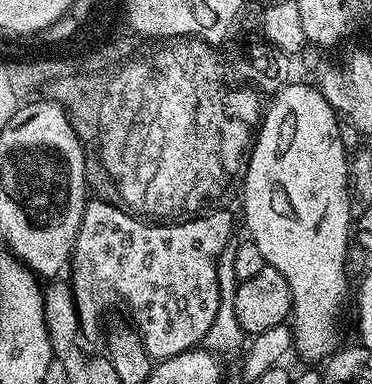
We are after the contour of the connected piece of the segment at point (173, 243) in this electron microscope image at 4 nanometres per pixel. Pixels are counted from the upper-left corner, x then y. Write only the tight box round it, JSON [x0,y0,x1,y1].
[71,197,233,360]

